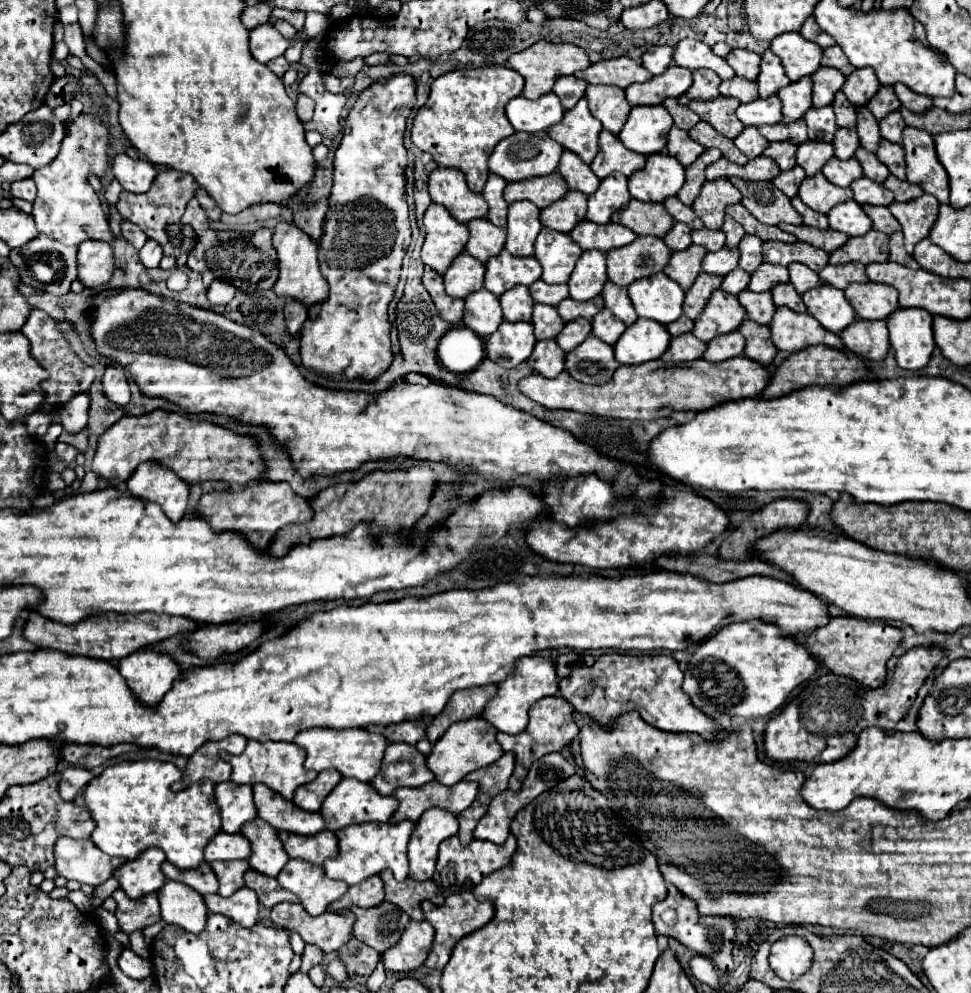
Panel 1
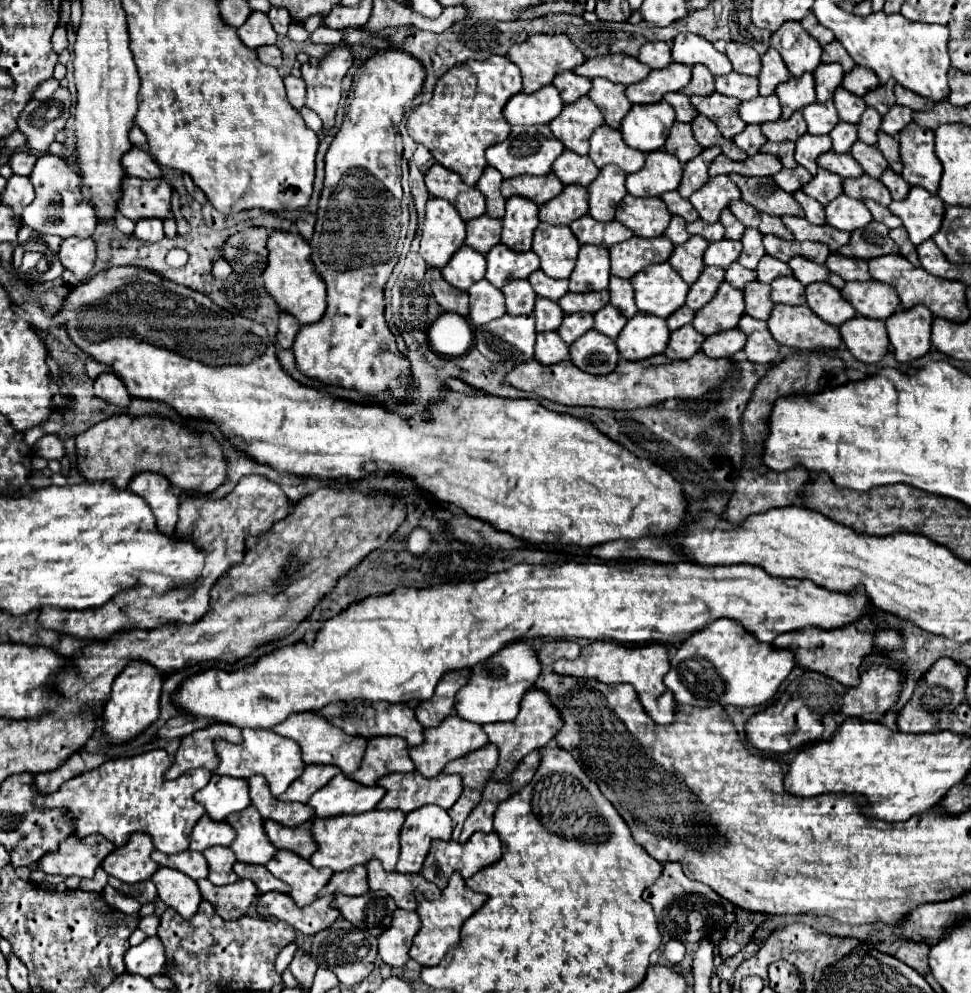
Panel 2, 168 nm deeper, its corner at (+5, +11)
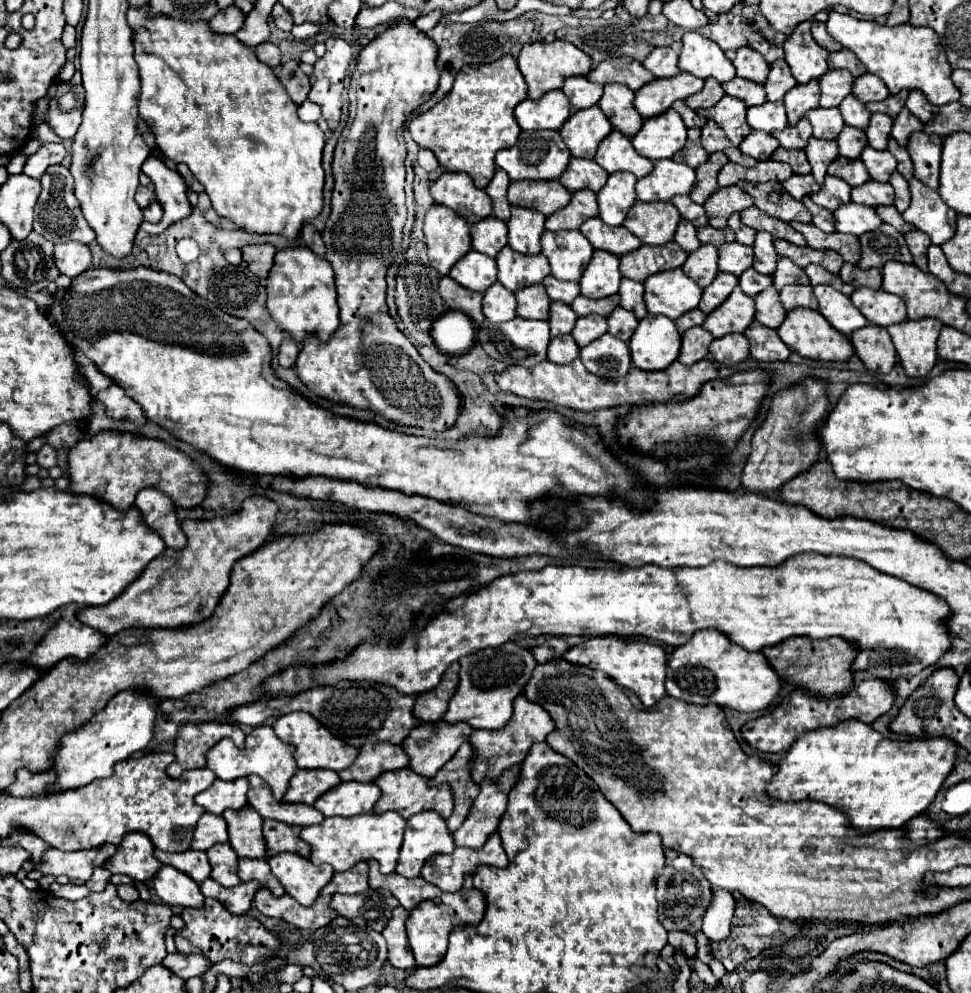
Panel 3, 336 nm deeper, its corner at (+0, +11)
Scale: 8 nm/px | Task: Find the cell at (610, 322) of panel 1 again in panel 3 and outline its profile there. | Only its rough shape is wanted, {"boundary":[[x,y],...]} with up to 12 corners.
{"boundary":[[622,307],[608,315],[608,333],[628,341],[638,319]]}

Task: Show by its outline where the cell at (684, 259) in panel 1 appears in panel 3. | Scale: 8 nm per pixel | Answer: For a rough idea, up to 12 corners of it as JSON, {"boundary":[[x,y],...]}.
{"boundary":[[700,245],[682,271],[704,289],[718,273],[718,249]]}

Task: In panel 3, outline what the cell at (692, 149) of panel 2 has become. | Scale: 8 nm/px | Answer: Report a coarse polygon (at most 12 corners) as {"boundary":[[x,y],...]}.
{"boundary":[[688,129],[686,147],[672,159],[694,169],[708,159],[700,129]]}

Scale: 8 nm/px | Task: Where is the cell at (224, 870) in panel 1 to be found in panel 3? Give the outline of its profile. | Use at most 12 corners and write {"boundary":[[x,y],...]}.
{"boundary":[[214,845],[206,851],[212,879],[222,887],[234,887],[238,857],[234,849]]}

